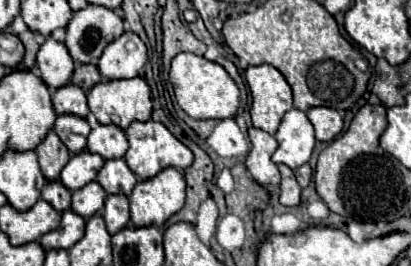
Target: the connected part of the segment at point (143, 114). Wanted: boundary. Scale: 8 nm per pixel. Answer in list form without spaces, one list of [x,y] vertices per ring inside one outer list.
[[[144,78],[100,82],[88,90],[88,106],[100,124],[116,124],[122,130],[134,120],[150,120],[153,112],[151,89]]]

